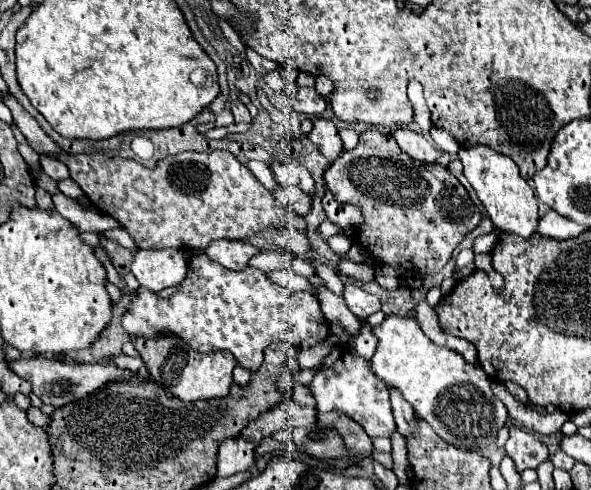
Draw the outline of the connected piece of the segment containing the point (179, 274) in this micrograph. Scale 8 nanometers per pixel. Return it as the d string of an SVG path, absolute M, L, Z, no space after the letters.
M137 250L131 272L143 288L159 292L169 286L177 286L185 280L187 260L183 250Z

